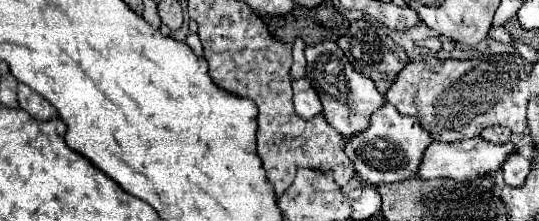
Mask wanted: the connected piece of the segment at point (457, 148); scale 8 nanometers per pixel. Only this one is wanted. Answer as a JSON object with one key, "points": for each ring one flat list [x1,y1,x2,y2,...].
{"points":[[473,137,473,139,465,139,465,141,457,141,457,143,433,141,423,155,423,163,417,171,417,177,421,177,421,179,447,177,447,179,455,179,455,181,473,181,477,177,483,177,487,173,501,169,505,159,513,153,517,153,517,145,511,141,509,143,495,143,495,145,481,139,481,137]]}

